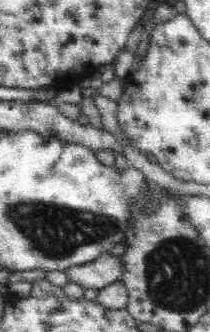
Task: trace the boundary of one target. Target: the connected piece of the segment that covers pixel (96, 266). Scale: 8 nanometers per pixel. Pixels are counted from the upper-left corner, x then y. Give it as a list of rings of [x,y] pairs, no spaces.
[[[106,253],[94,261],[89,261],[88,264],[74,265],[65,272],[68,282],[80,285],[82,290],[89,288],[100,290],[118,282],[122,270],[124,264],[119,256]]]

